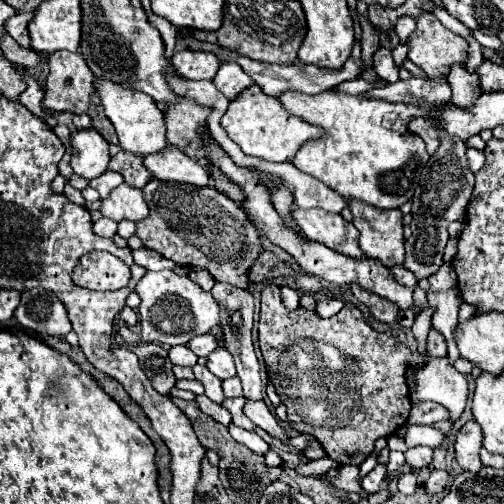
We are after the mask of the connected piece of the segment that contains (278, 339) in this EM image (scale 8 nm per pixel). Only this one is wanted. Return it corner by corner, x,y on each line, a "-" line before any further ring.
266,284
262,290
258,344
266,362
268,380
276,386
286,406
290,426
300,434
314,436
334,462
360,466
374,452
378,438
394,434
408,420
410,392
404,374
406,366
410,366
410,350
396,338
370,328
354,304
346,302
336,316
320,318
316,312
304,308
286,310
280,300
280,286

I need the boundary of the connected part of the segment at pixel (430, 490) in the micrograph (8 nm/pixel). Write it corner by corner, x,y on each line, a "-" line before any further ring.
432,470
422,486
424,486
424,492
432,496
432,494
444,492
446,482
448,482
448,472
446,470

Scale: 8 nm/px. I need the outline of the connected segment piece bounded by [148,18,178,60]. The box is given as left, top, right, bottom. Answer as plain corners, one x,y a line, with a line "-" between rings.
156,18
156,20
148,20
148,22
160,32
162,42
164,42
164,56
166,56
166,60
170,60
172,50
176,46
176,32
178,32
178,28
168,24
168,20
164,20
164,18

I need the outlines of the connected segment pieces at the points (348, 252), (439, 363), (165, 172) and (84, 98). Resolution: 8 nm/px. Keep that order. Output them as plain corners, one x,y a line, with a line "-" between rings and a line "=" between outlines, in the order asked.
294,204
290,208
290,216
292,216
292,224
308,240
320,242
344,256
364,258
364,252
360,252
358,246
358,230
354,228
352,222
346,222
340,214
330,214
320,208
302,210
=
448,358
428,360
424,368
410,370
416,381
416,392
412,394
418,400
432,400
442,404
450,412
450,422
456,422
464,412
468,400
468,382
=
168,144
164,152
156,152
154,156
144,156
142,162
158,180
186,182
194,186
208,186
210,182
202,164
196,158
186,156
172,144
=
52,52
48,56
48,68
44,110
70,110
72,114
86,112
90,108
94,74
80,52

